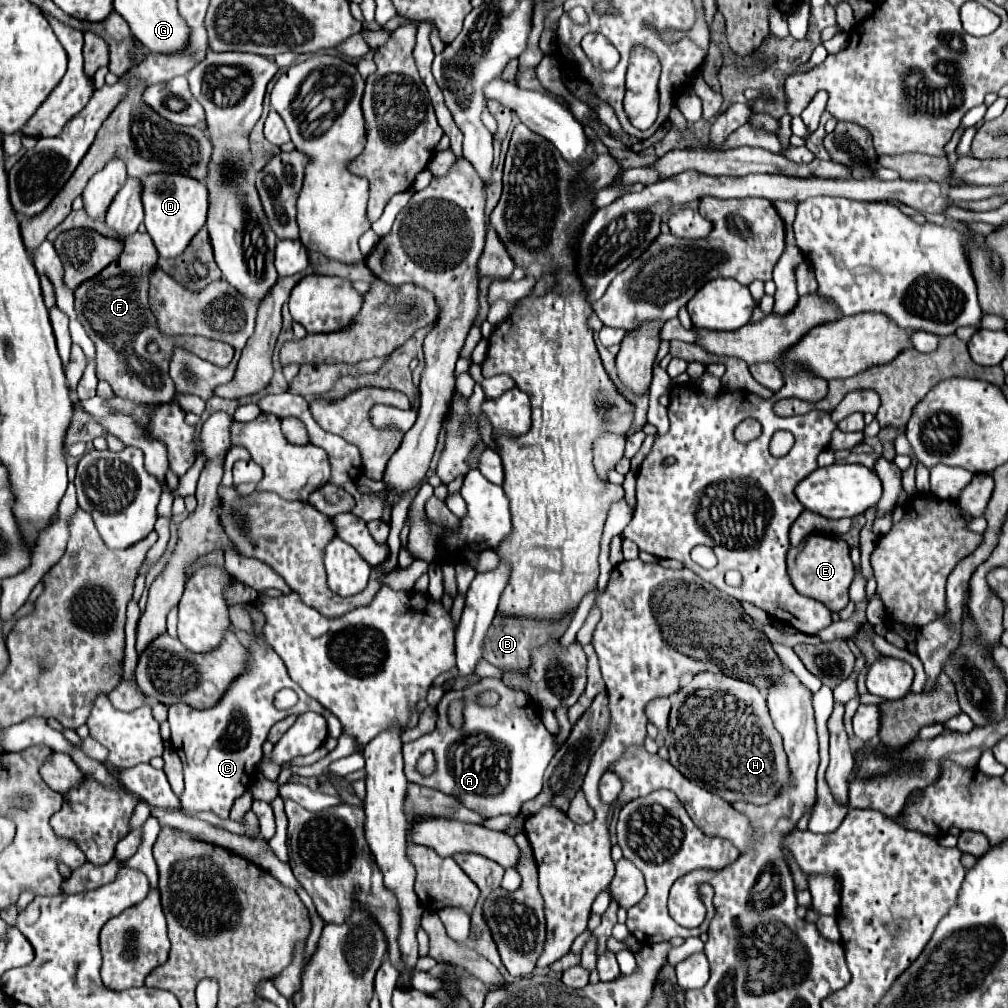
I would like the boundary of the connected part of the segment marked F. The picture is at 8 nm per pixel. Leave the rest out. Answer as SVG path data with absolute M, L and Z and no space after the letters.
M136 232L124 244L126 246L124 246L122 254L108 268L104 268L100 274L96 274L94 278L90 278L82 286L78 286L80 290L74 290L76 318L86 328L86 334L90 336L90 340L96 346L96 376L100 380L106 380L118 398L126 398L136 404L172 402L176 390L174 390L174 382L168 374L168 364L170 364L174 348L190 350L196 356L202 356L204 360L208 360L216 366L228 366L228 362L234 356L234 348L226 342L210 340L204 336L166 336L166 334L162 334L158 328L156 316L150 310L150 302L148 302L148 278L158 262L158 252L154 248L154 242L148 234Z

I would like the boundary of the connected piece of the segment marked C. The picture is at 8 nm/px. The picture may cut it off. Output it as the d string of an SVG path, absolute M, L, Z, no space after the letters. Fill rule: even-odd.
M244 604L244 608L248 610L254 624L252 642L246 648L248 668L238 678L232 680L224 696L212 708L196 710L184 702L170 706L168 714L168 724L172 730L170 742L182 760L184 782L186 782L186 790L180 796L180 804L190 814L214 812L220 818L228 818L234 800L240 798L244 790L250 786L254 768L262 758L262 744L266 742L270 728L282 718L312 710L326 718L328 734L332 738L338 738L342 734L340 720L318 700L308 696L296 682L292 682L282 658L264 642L262 636L264 614L256 608L256 604ZM282 688L292 688L298 694L298 704L284 712L276 712L272 702L274 694Z

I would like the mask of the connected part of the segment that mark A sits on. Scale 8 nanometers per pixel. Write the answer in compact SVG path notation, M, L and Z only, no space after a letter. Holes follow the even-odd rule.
M482 678L460 692L448 690L436 710L436 730L404 744L404 770L408 782L454 796L462 806L478 812L482 818L500 814L518 816L520 806L540 794L544 770L556 754L556 738L544 728L540 708L534 706L528 692L508 688L496 678ZM484 690L496 690L500 694L500 702L494 708L476 704L478 694ZM456 698L464 698L462 728L454 728L448 722L448 704ZM424 752L432 752L436 758L436 770L430 776L422 776L416 770L416 764Z

